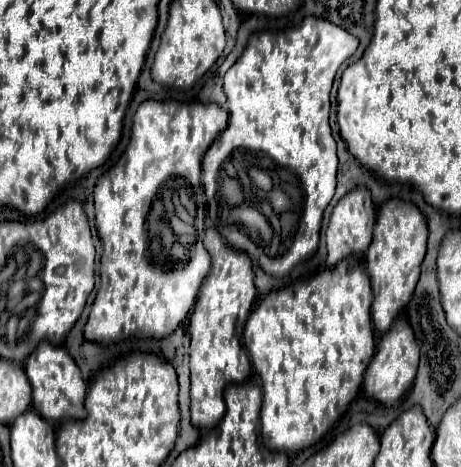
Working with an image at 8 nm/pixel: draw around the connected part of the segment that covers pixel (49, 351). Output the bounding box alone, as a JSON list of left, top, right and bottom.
[25,341,85,421]

